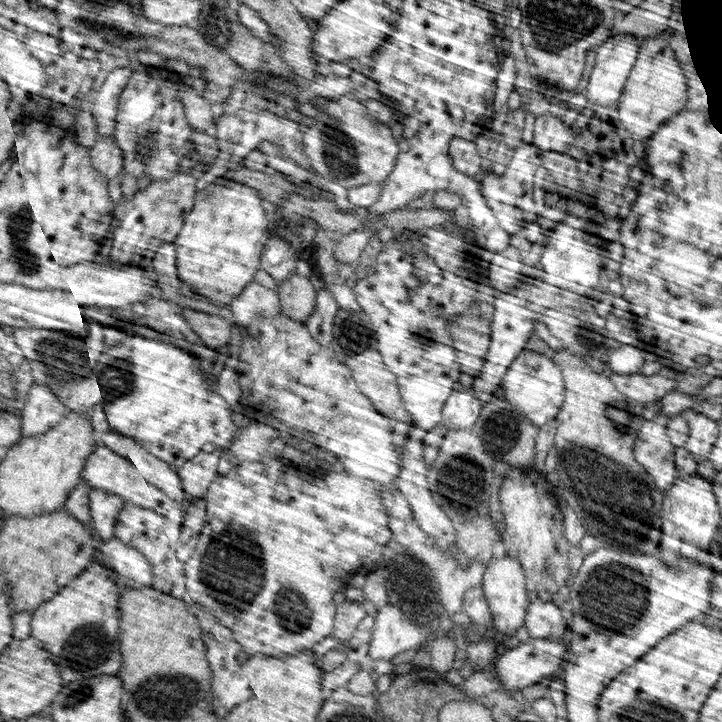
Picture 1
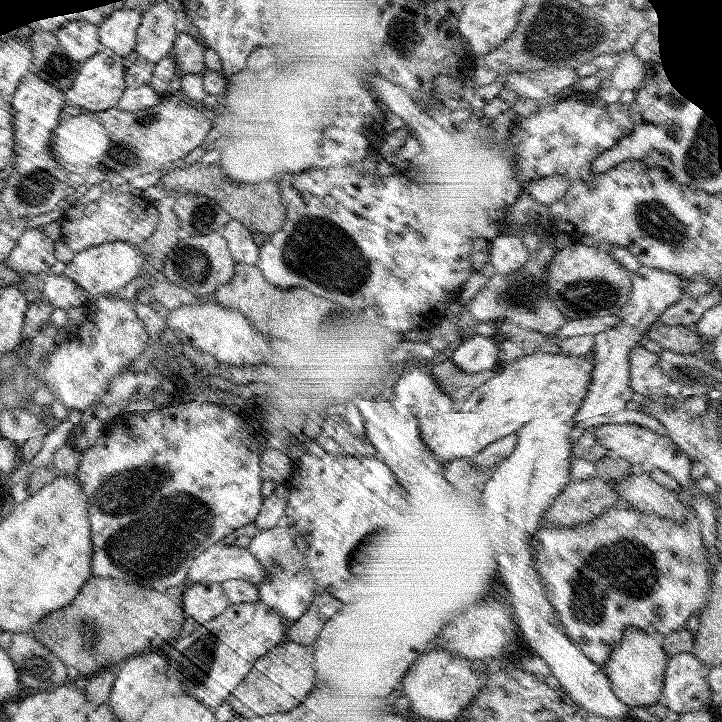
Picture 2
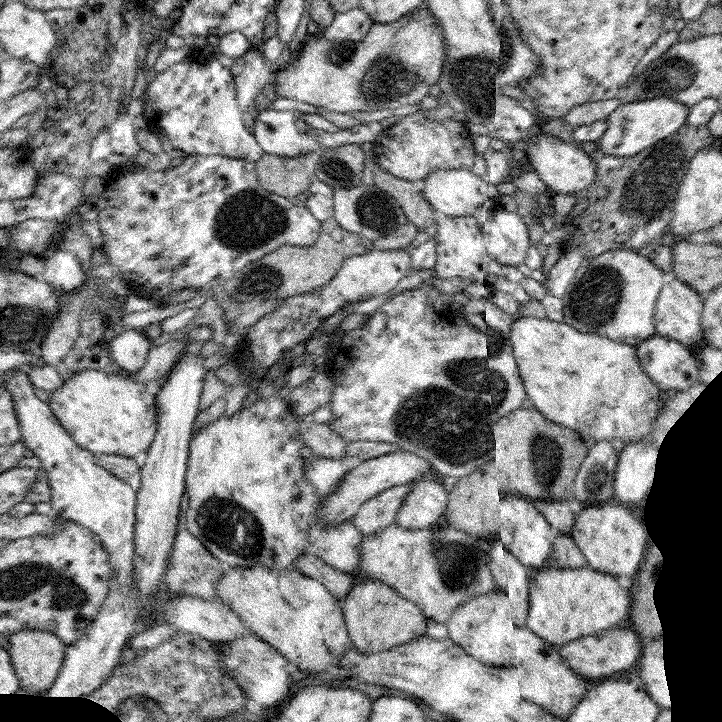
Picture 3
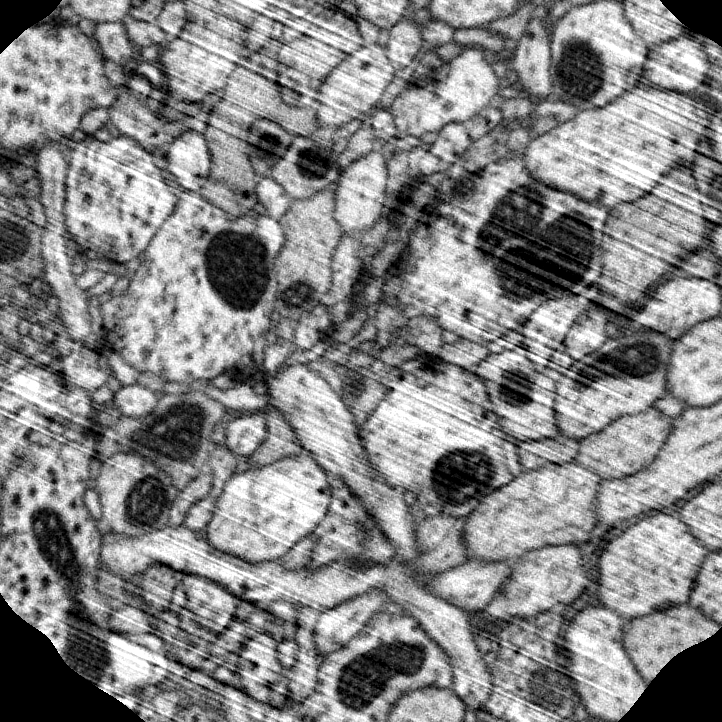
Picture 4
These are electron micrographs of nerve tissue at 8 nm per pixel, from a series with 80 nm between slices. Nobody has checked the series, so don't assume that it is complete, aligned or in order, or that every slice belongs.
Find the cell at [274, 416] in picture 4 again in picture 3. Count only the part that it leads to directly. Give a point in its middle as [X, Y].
[161, 358]

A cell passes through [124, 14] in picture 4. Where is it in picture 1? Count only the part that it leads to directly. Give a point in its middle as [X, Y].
[703, 433]

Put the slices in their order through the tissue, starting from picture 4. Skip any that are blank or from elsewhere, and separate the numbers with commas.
4, 2, 3, 1

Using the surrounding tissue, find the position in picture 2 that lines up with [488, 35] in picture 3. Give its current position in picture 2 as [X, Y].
[16, 153]

